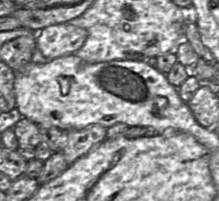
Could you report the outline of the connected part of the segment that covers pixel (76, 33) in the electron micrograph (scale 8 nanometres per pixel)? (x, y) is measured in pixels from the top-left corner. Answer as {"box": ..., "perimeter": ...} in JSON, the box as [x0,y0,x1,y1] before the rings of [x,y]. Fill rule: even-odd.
{"box":[36,22,88,59],"perimeter":[[[69,22],[43,28],[36,33],[36,48],[48,59],[75,54],[88,36],[84,28]]]}

